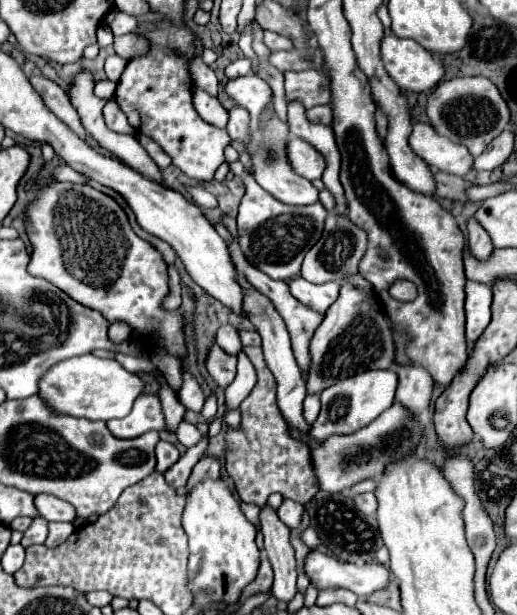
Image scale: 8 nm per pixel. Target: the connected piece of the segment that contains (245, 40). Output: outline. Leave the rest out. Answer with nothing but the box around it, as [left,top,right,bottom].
[240,23,256,65]

